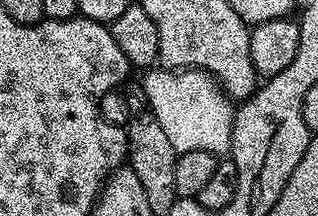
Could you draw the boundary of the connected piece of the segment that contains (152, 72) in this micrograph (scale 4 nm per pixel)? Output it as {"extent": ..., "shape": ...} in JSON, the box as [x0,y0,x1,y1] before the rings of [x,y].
{"extent":[142,67,235,155],"shape":[[[152,67],[142,77],[143,94],[147,96],[150,112],[155,114],[157,123],[161,123],[176,154],[185,151],[209,151],[212,155],[230,154],[235,109],[211,74],[204,69],[176,71]]]}

